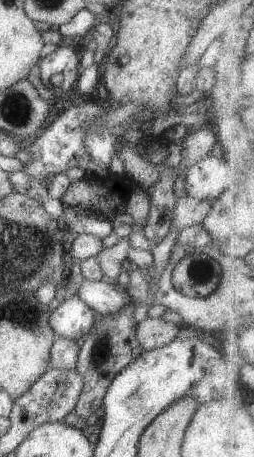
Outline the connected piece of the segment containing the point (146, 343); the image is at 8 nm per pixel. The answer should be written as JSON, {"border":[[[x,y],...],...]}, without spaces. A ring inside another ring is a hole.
{"border":[[[146,317],[135,328],[135,339],[138,341],[142,351],[159,349],[172,342],[179,327],[172,323],[164,322],[161,319],[150,319]]]}

